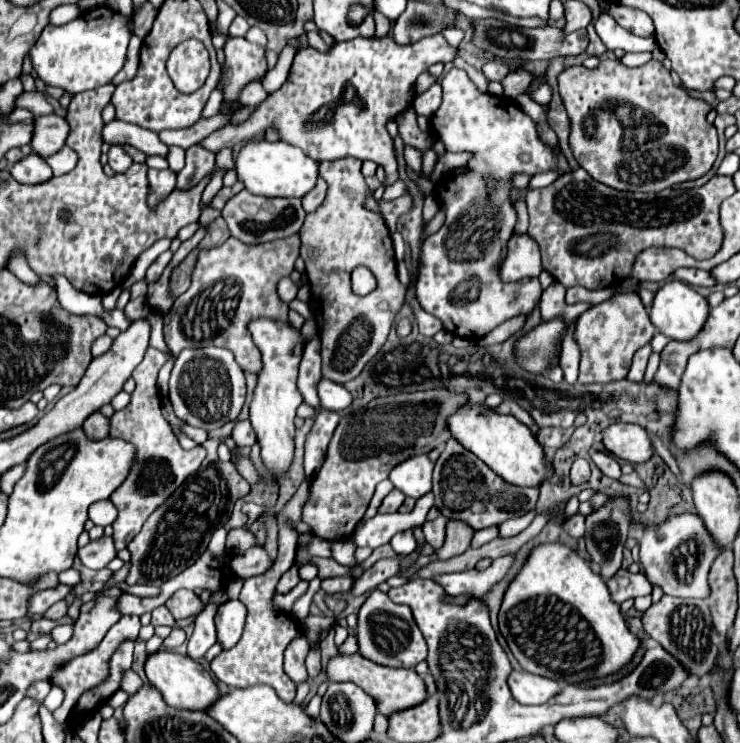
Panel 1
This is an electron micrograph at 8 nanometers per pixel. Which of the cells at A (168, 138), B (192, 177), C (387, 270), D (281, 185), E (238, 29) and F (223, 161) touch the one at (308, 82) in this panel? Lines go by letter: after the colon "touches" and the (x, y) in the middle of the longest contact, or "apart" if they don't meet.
A: touches (211, 133)
B: touches (207, 148)
C: touches (342, 158)
D: touches (300, 149)
E: apart
F: touches (223, 148)

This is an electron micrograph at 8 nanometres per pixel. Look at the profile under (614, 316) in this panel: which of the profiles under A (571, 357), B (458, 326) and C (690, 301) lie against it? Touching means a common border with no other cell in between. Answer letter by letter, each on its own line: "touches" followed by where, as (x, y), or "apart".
A: touches (578, 350)
B: apart
C: touches (651, 322)

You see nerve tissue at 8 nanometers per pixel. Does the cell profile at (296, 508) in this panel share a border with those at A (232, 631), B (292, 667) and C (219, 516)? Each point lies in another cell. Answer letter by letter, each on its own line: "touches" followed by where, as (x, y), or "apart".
A: touches (243, 626)
B: touches (282, 660)
C: apart

